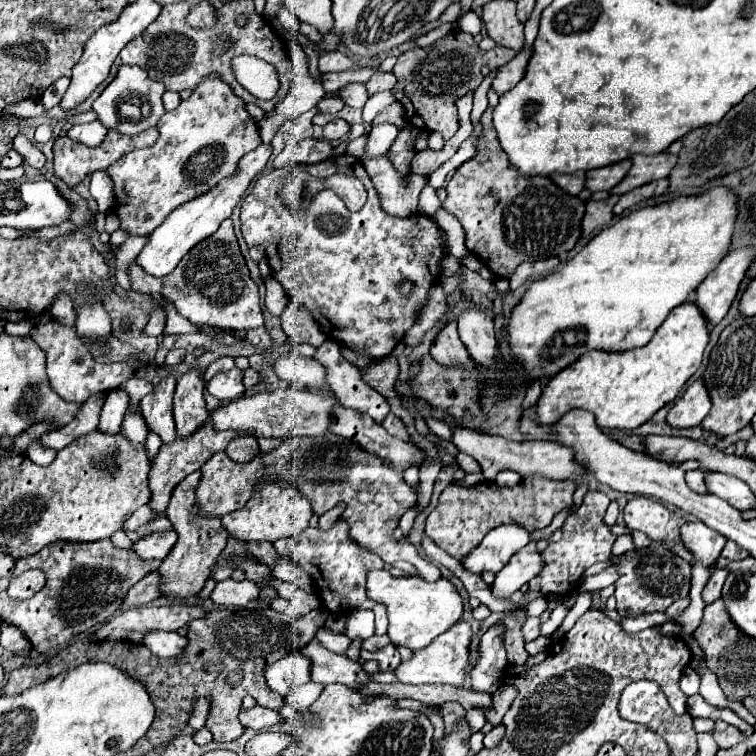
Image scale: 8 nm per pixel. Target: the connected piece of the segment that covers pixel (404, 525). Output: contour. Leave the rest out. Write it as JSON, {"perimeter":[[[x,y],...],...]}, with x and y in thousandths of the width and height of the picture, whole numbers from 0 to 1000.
{"perimeter":[[[548,668],[537,676],[537,679],[530,684],[528,689],[528,698],[532,700],[534,705],[541,705],[541,698],[545,698],[548,688],[553,681],[553,669]]]}

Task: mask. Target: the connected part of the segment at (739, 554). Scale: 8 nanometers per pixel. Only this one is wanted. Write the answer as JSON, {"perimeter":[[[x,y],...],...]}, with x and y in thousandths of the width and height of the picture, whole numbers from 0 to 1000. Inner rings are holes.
{"perimeter":[[[963,716],[960,724],[958,724],[958,729],[955,729],[955,737],[966,739],[966,742],[979,742],[979,739],[987,739],[987,737],[989,737],[989,729],[984,729],[984,726],[976,724],[974,718]]]}

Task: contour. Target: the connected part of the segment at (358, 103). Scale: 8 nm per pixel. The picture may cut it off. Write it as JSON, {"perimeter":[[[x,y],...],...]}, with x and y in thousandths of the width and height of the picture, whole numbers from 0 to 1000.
{"perimeter":[[[460,110],[447,123],[455,131],[455,136],[460,142],[466,142],[466,144],[479,144],[481,136],[484,136],[484,131],[487,131],[481,110]]]}

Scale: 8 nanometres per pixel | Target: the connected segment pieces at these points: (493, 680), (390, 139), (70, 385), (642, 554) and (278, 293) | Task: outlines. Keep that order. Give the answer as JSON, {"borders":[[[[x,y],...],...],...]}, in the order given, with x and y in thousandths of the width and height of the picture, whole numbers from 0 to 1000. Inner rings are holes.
{"borders":[[[[651,827],[635,845],[632,874],[622,888],[622,906],[635,917],[653,917],[664,906],[664,893],[672,882],[664,851],[664,829]]],[[[505,163],[492,168],[492,173],[487,176],[487,187],[484,187],[484,197],[479,210],[495,210],[495,208],[513,208],[513,200],[526,179],[526,168],[516,165],[516,163]]],[[[69,422],[63,427],[50,427],[40,438],[40,446],[53,456],[53,462],[58,462],[63,504],[69,507],[69,517],[74,517],[85,530],[111,533],[122,520],[156,515],[164,504],[169,504],[177,496],[177,488],[167,480],[138,483],[138,480],[130,480],[127,475],[122,475],[119,464],[103,448],[101,433],[79,430],[74,422]]],[[[865,718],[857,726],[839,726],[820,737],[817,745],[820,766],[815,774],[815,808],[820,816],[844,816],[865,808],[881,808],[884,800],[889,800],[894,792],[910,790],[913,782],[913,745],[892,734],[889,729],[878,726],[873,718]]],[[[362,372],[362,374],[352,374],[352,380],[354,380],[354,390],[352,390],[352,409],[354,409],[362,419],[370,419],[370,417],[373,417],[373,411],[376,411],[376,406],[378,406],[381,393],[376,390],[373,380],[370,380],[365,372]]]]}

